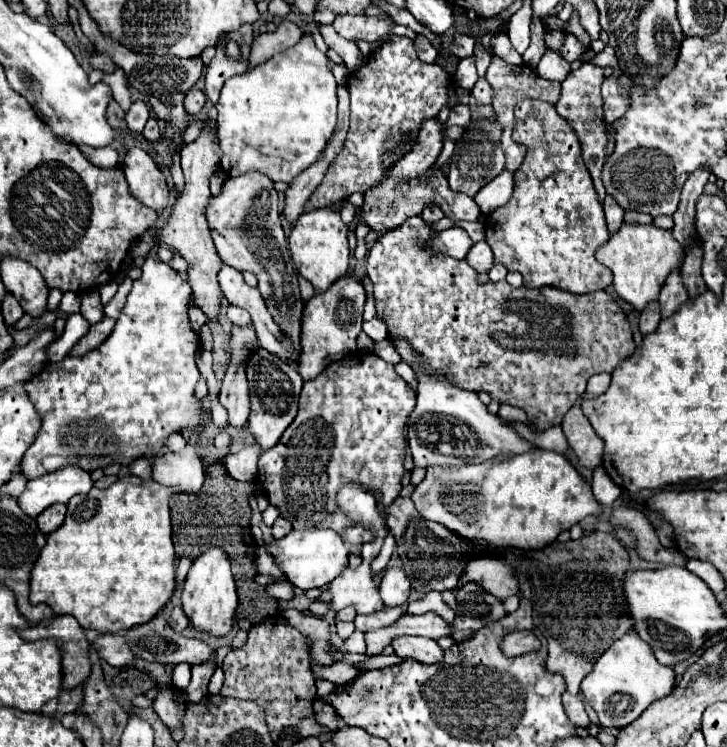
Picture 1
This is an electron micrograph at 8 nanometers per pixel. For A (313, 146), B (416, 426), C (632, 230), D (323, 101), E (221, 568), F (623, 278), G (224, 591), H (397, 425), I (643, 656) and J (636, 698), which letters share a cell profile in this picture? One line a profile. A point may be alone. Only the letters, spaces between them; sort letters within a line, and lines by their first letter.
A D
B
C F
E G
H
I J

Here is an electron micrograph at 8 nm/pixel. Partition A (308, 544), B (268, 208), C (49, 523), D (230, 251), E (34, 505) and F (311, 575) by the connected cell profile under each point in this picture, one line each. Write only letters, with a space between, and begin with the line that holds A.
A F
B D
C
E

